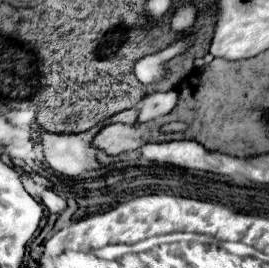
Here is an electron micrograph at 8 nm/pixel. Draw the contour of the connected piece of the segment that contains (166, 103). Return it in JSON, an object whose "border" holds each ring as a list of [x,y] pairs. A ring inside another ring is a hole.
{"border":[[[154,92],[154,94],[146,96],[142,100],[142,104],[138,104],[138,108],[140,108],[138,120],[147,122],[170,112],[170,108],[176,106],[176,98],[178,98],[178,92]]]}

